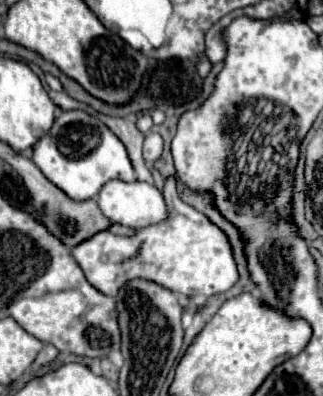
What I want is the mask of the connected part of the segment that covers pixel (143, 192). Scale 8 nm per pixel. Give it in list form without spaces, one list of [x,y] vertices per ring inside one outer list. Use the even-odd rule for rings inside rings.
[[[110,180],[106,182],[106,186],[102,186],[98,198],[96,198],[102,214],[116,224],[122,226],[130,226],[130,228],[146,228],[152,224],[162,222],[168,212],[166,212],[166,202],[162,198],[162,192],[146,182],[118,182],[118,180]]]

